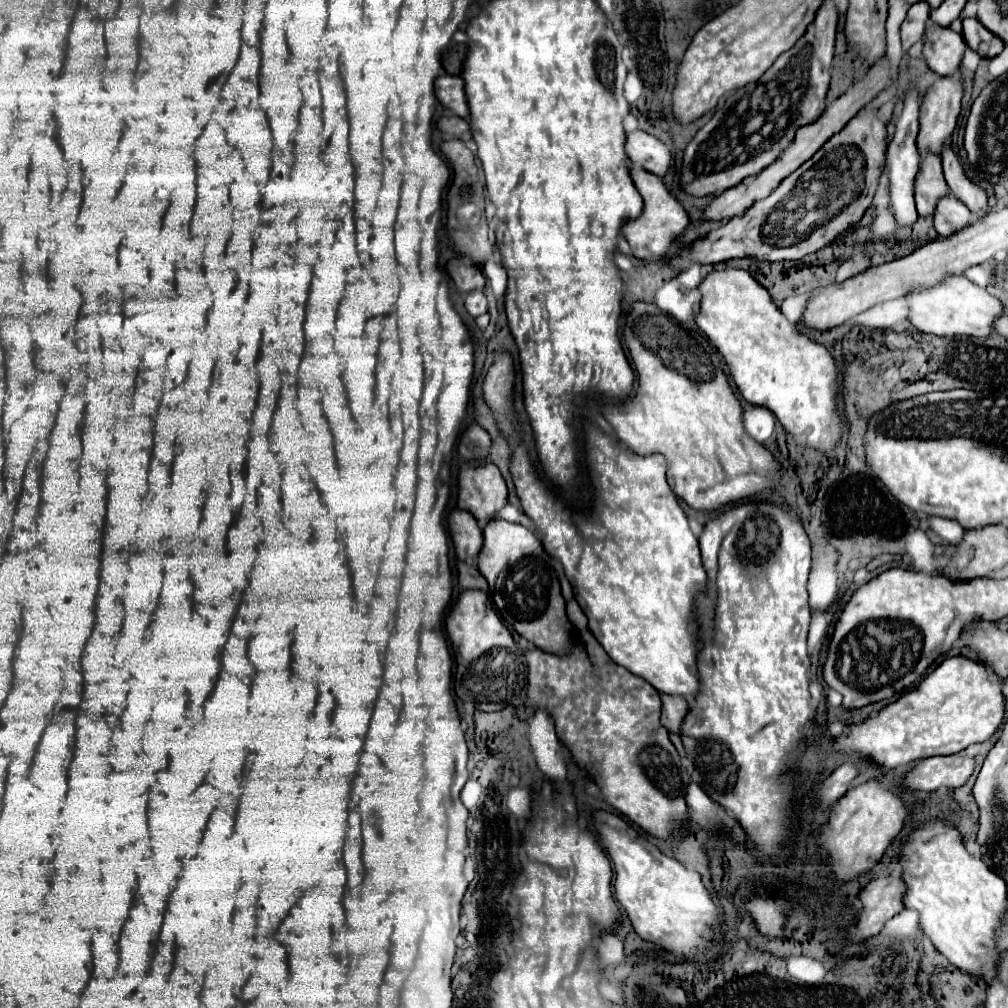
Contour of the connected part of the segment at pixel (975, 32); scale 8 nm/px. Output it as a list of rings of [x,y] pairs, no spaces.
[[[964,18],[964,40],[966,44],[976,50],[982,58],[994,58],[1004,50],[1004,42],[992,34],[988,28],[984,28],[976,18]]]

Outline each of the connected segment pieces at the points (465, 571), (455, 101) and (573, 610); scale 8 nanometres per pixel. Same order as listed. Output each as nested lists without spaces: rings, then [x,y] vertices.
[[[456,562],[456,570],[458,570],[460,588],[478,588],[478,590],[488,592],[488,584],[486,584],[484,576],[478,572],[478,568],[474,564]]]
[[[450,74],[438,76],[434,82],[434,94],[438,102],[444,108],[452,110],[456,116],[466,118],[470,114],[466,104],[466,94],[464,94],[464,82],[460,76],[450,76]]]
[[[571,600],[566,604],[566,613],[570,622],[578,628],[578,630],[585,630],[588,627],[588,619],[581,610],[576,600]]]

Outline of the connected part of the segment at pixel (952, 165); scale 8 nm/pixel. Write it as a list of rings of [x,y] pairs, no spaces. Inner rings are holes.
[[[950,142],[944,144],[940,156],[942,156],[942,166],[944,166],[944,178],[946,178],[950,192],[958,200],[962,200],[972,212],[982,212],[984,206],[988,204],[988,194],[986,194],[986,190],[978,188],[972,180],[968,180],[964,176],[964,170],[962,170],[956,154],[950,148]]]

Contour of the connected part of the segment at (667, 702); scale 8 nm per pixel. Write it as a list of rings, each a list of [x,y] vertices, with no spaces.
[[[660,692],[660,700],[662,700],[662,724],[670,732],[678,734],[680,724],[688,712],[688,702],[684,700],[684,696],[672,696],[664,692]]]

